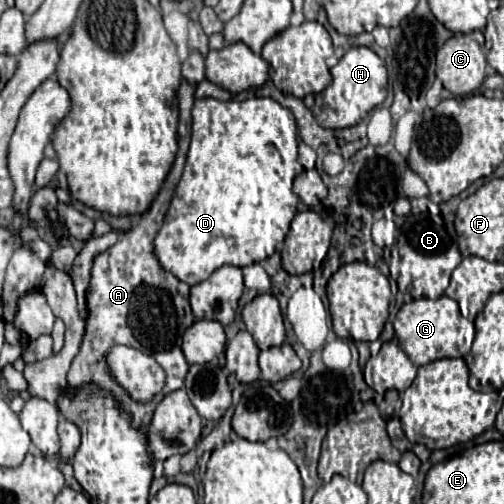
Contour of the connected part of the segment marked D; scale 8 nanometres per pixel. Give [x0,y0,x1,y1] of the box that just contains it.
[153,96,303,285]

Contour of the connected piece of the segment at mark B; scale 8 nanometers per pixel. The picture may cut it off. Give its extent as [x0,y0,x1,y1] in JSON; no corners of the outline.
[388,207,461,299]

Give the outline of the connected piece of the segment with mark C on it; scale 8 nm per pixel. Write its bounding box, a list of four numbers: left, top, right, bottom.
[437,31,487,95]

